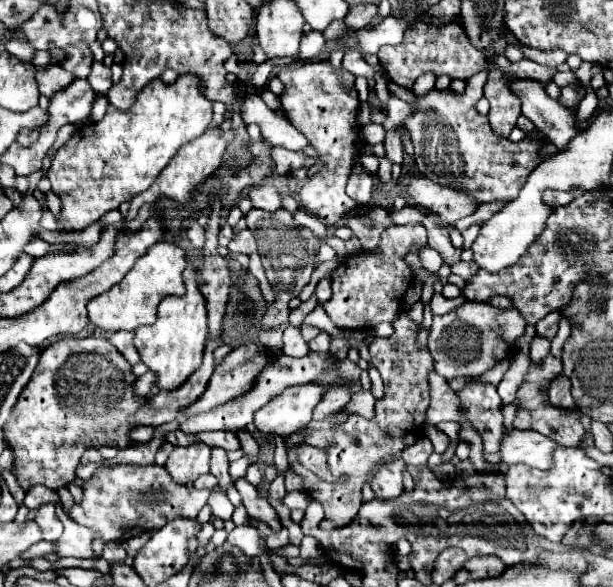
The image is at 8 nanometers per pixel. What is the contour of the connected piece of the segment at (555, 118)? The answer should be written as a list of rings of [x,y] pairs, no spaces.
[[[513,81],[513,93],[521,97],[521,113],[541,129],[557,147],[565,147],[575,137],[575,117],[555,99],[551,99],[537,81]]]

